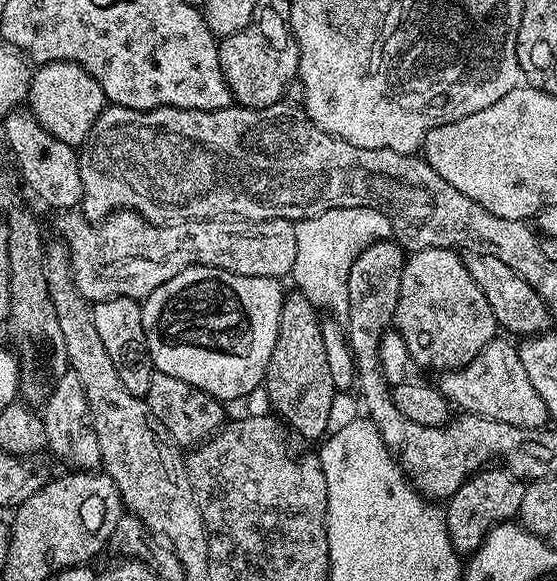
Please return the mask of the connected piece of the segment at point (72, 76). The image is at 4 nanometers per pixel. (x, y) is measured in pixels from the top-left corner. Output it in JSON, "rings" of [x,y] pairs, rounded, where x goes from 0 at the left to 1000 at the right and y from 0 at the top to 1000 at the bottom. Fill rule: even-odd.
{"rings":[[[93,105],[65,114],[52,151],[48,188],[70,219],[77,219],[77,225],[92,225],[99,239],[133,253],[151,250],[171,205],[178,205],[190,186],[185,150],[178,150],[178,143],[171,143],[167,131],[149,115],[126,105]]]}

